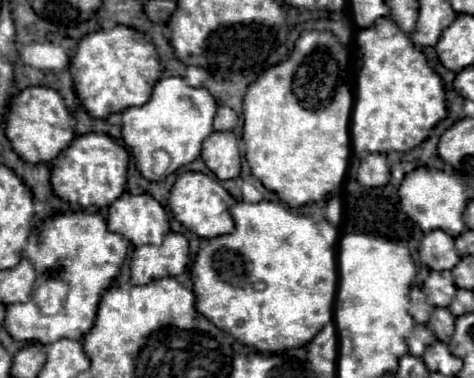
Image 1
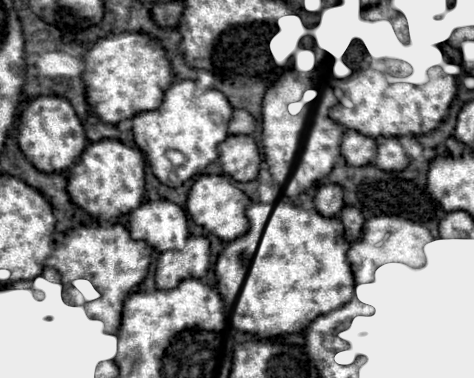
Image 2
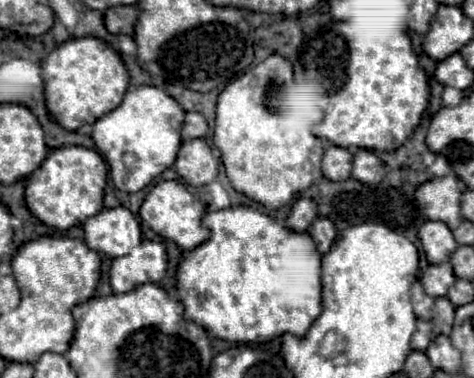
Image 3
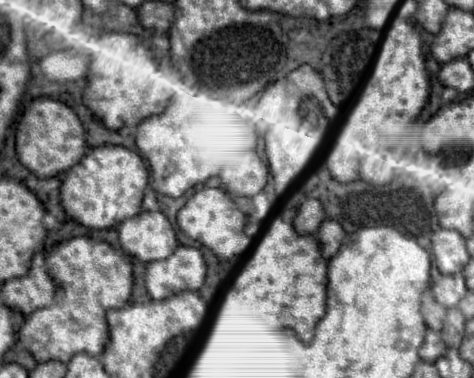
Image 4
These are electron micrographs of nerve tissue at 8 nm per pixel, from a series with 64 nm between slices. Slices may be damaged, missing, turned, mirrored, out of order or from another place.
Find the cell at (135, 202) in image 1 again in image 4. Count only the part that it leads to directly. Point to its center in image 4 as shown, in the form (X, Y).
(148, 237)

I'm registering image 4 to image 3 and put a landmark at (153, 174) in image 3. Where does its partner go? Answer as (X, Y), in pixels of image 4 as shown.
(196, 181)

